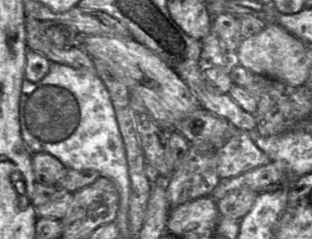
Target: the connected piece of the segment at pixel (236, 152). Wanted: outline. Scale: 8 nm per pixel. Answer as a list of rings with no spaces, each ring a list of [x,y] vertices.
[[[253,132],[236,133],[220,150],[218,176],[220,180],[230,179],[257,167],[271,163],[269,157],[252,141]]]

